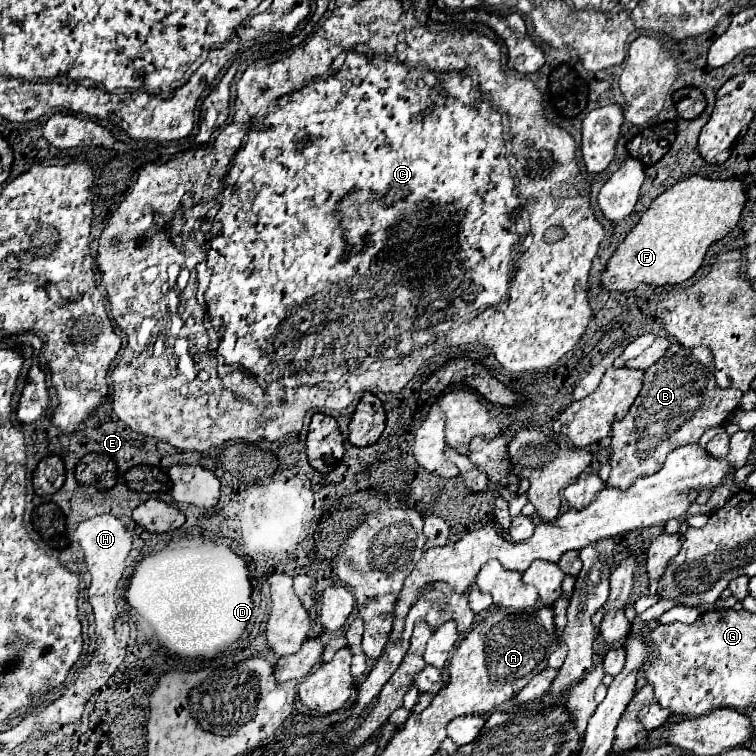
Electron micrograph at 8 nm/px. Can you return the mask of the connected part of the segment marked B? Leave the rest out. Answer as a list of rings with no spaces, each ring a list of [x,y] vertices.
[[[669,346],[665,356],[645,370],[643,388],[629,414],[611,428],[611,476],[607,486],[629,488],[637,478],[657,472],[667,454],[685,444],[697,444],[711,426],[721,426],[739,408],[739,390],[719,388],[713,376],[713,354],[705,346]]]

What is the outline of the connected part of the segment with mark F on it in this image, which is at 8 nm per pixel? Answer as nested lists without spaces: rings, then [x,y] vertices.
[[[689,176],[677,182],[651,202],[637,226],[611,254],[601,274],[601,286],[607,292],[631,292],[639,284],[665,286],[691,278],[703,264],[711,242],[723,238],[737,224],[745,202],[745,188],[739,180]]]

